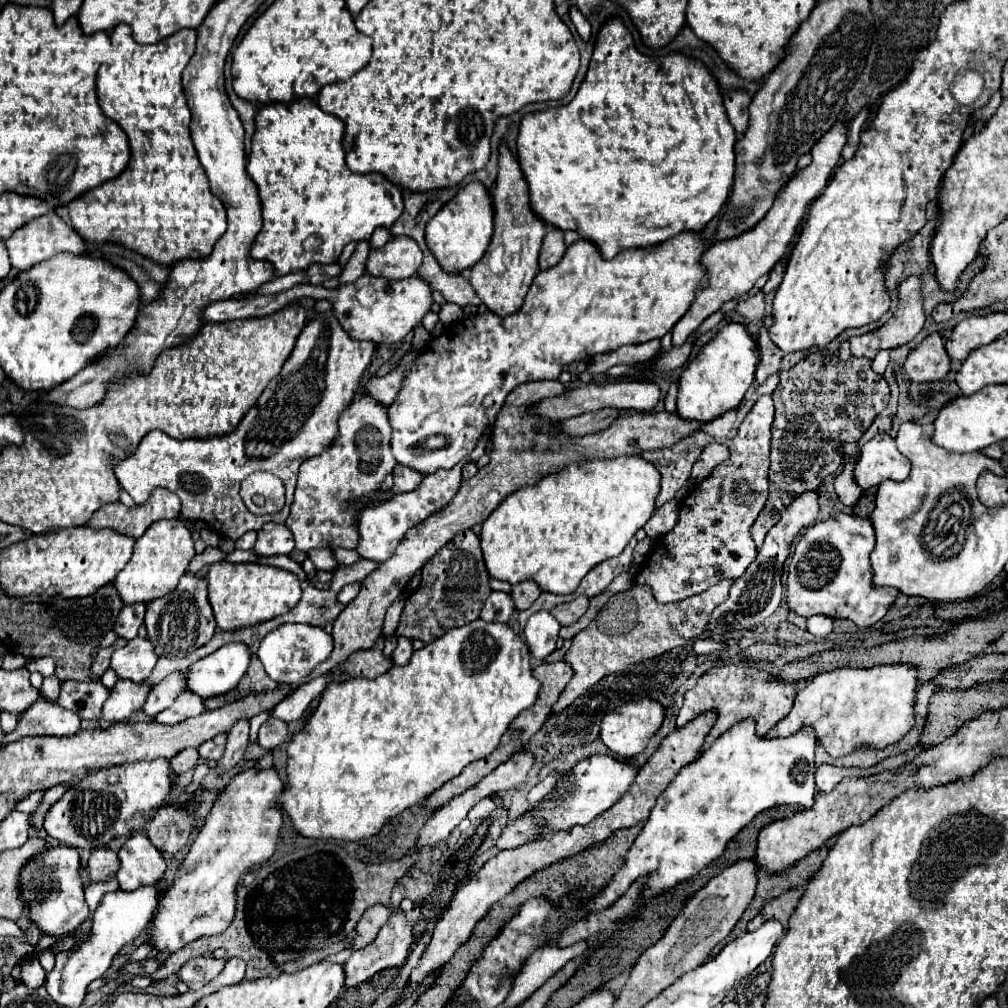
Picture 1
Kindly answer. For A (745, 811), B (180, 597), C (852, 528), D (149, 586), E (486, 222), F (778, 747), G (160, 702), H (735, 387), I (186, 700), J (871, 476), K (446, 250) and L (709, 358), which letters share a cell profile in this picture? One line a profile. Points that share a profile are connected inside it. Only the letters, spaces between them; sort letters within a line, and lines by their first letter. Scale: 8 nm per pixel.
A F
B
C
D
E K
G
H L
I
J

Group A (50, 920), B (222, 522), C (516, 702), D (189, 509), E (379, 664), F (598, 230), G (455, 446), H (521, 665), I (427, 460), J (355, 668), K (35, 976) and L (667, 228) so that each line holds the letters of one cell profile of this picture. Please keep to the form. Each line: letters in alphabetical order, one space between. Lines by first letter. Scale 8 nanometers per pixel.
A
B D
C H
E J
F L
G I
K

